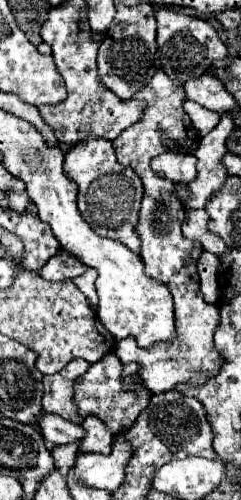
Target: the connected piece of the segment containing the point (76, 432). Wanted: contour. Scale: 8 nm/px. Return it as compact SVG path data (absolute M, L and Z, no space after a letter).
M45 413L41 417L41 423L39 423L39 429L41 429L41 435L55 443L55 445L67 445L67 443L81 443L81 439L85 439L85 431L81 425L77 423L71 423L71 421L65 421L57 415L51 415L51 413Z

